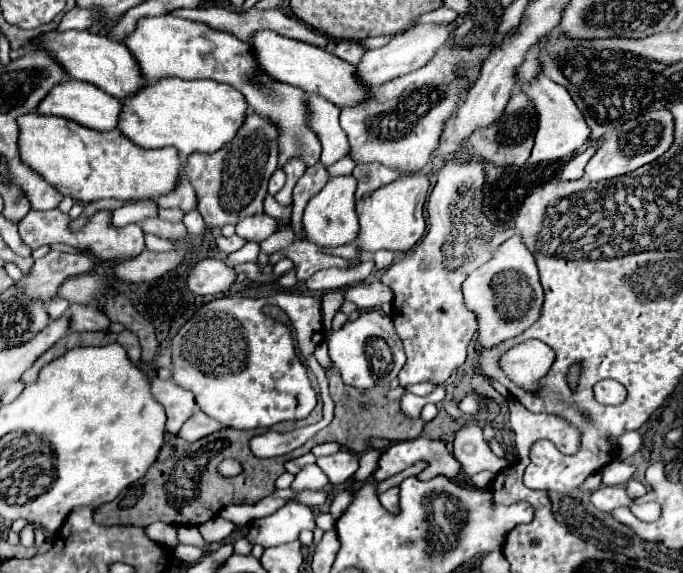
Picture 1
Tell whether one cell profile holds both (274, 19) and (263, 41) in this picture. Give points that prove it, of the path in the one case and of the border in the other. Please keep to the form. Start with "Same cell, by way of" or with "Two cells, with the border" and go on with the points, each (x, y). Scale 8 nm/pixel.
Two cells, with the border (249, 41), (256, 32), (271, 30), (273, 33), (280, 34), (280, 36), (328, 49)

